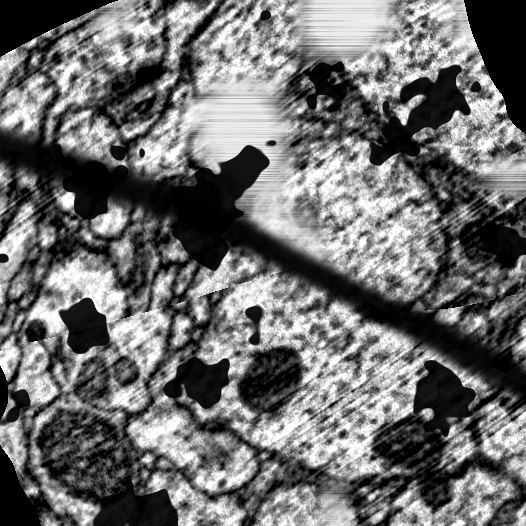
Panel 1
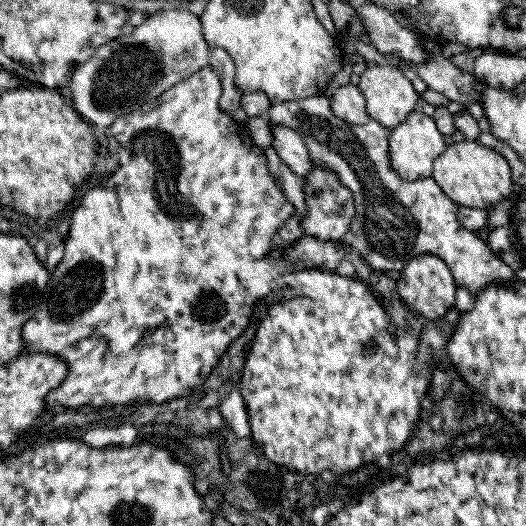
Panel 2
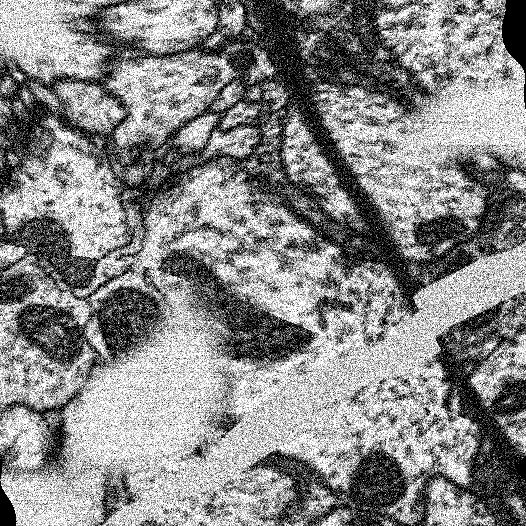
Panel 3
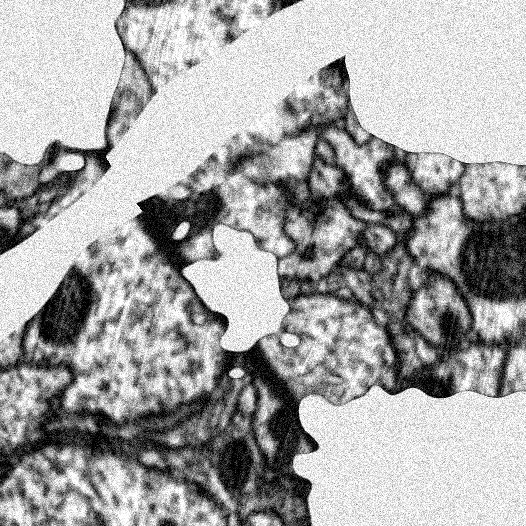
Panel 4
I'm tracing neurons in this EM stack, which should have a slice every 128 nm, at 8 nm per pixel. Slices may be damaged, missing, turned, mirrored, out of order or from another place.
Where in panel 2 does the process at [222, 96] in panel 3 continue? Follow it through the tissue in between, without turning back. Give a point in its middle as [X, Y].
[290, 148]

